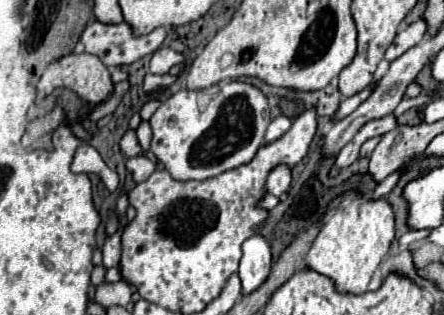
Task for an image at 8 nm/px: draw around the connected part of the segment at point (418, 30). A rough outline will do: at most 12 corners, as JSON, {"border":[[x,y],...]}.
{"border":[[418,19],[400,31],[386,49],[394,61],[426,35],[426,19]]}

